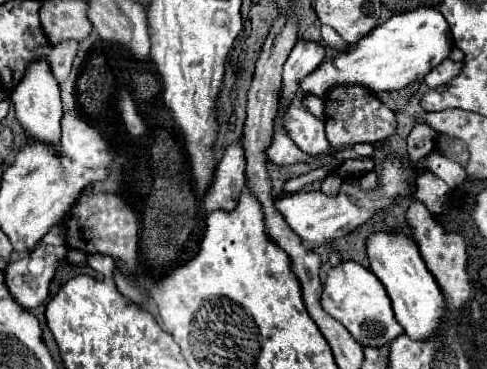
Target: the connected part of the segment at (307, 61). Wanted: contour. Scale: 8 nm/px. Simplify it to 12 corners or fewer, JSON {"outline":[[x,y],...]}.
{"outline":[[299,40],[283,68],[283,98],[325,58],[325,46]]}

